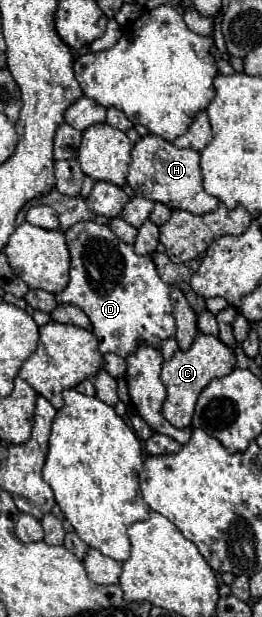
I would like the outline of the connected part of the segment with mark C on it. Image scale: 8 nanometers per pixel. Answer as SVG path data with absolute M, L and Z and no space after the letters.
M197 334L193 346L187 352L177 352L171 360L163 362L163 370L161 370L161 382L167 388L167 398L163 402L161 414L175 426L175 428L187 428L191 424L193 418L193 410L195 410L195 402L201 394L201 390L219 376L227 376L231 370L235 368L235 356L231 352L231 348L227 348L217 336L209 336L209 334Z

